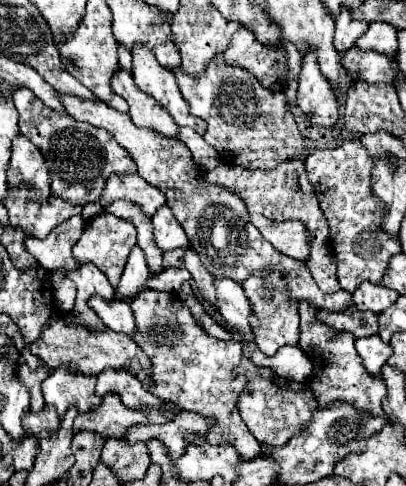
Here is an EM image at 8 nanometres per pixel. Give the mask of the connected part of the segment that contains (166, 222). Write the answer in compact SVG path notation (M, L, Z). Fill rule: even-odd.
M161 206L151 220L153 220L153 238L161 252L171 252L177 248L181 248L181 250L191 248L191 244L185 236L185 230L175 220L169 206Z

